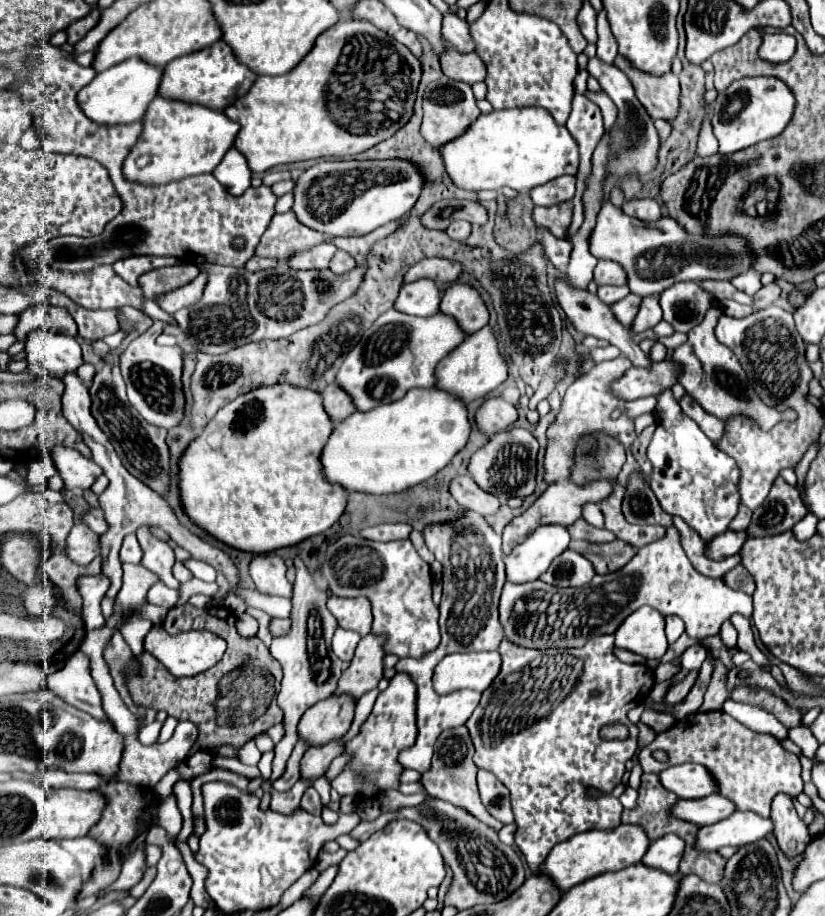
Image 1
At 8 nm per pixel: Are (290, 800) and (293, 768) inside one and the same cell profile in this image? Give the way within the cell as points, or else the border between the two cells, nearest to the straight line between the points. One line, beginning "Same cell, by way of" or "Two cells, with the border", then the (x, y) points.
Two cells, with the border (271, 788), (274, 788), (276, 791), (279, 792), (286, 792), (289, 791), (299, 780), (301, 780), (301, 778)

